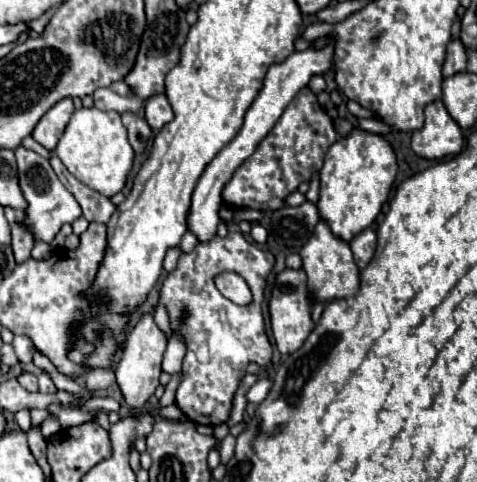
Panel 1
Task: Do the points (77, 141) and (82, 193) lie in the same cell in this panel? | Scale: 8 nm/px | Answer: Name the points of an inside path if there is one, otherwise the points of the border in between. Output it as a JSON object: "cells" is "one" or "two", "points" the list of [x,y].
{"cells":"two","points":[[54,155],[61,159],[61,162],[63,162],[67,170],[75,178],[78,178],[89,188],[110,198]]}

